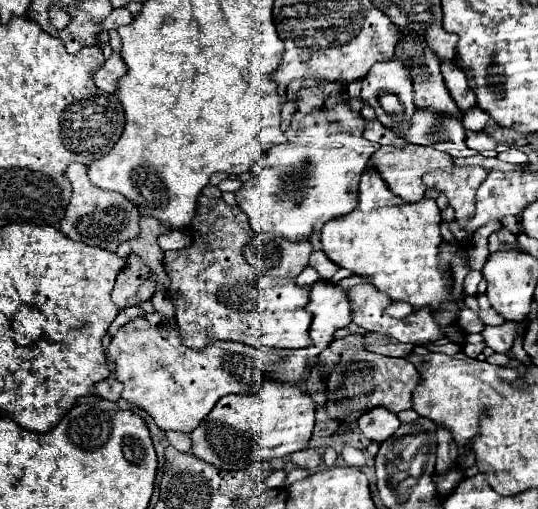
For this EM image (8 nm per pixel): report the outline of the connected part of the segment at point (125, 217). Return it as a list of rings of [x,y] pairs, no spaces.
[[[71,164],[67,168],[67,178],[73,186],[73,196],[65,218],[61,220],[61,232],[71,240],[81,240],[89,246],[99,246],[103,250],[115,250],[121,242],[131,240],[139,234],[139,210],[117,192],[101,190],[93,186],[87,178],[87,168],[83,164]]]

